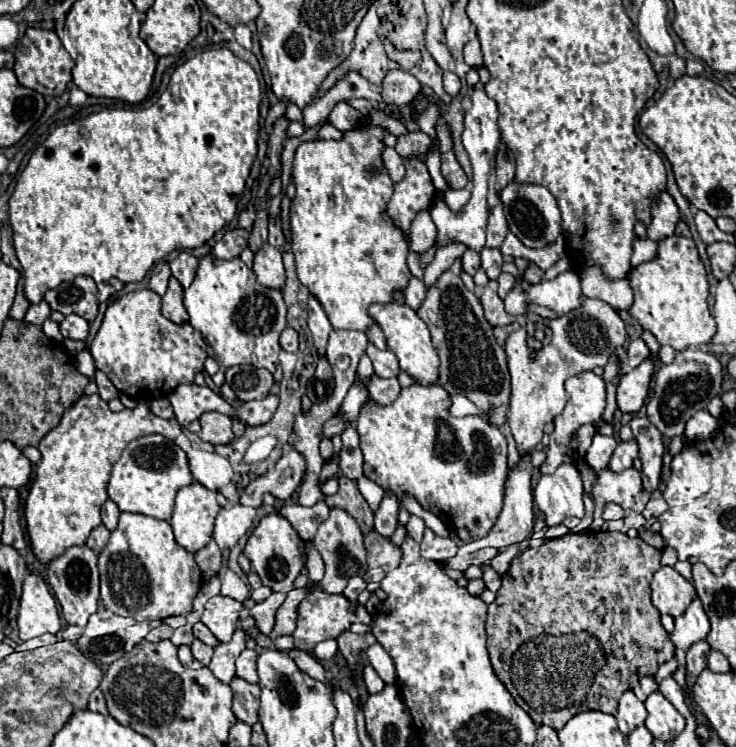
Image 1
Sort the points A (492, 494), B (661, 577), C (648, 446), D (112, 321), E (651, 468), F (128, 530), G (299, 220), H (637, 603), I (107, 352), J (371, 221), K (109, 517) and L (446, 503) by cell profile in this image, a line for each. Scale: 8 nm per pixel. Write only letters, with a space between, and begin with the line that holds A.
A L
B
C E
D I
F
G J
H
K

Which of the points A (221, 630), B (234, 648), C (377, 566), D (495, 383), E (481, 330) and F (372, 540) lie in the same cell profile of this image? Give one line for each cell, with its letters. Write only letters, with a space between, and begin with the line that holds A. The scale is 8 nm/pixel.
A
B
C F
D E

